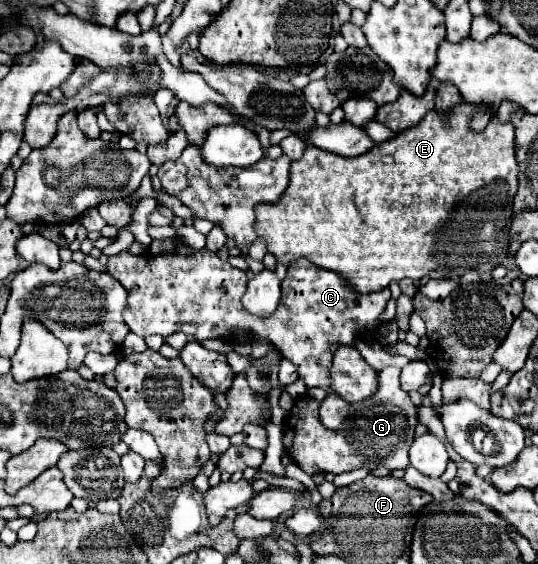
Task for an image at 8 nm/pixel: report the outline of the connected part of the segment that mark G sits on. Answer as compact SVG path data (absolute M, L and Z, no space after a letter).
M388 366L388 368L378 370L378 390L370 398L352 404L350 418L344 422L344 430L338 430L338 432L330 432L318 422L318 406L320 404L316 400L308 398L308 396L296 398L292 410L286 416L286 418L290 418L290 428L286 428L286 432L284 432L286 452L290 452L290 456L296 460L296 464L308 474L314 474L316 470L342 474L342 472L350 472L354 468L364 466L364 462L366 462L366 466L376 468L382 458L386 458L386 468L392 468L392 470L394 468L408 468L408 448L414 440L414 428L416 428L418 420L416 420L416 406L412 404L410 396L404 390L400 390L398 376L400 376L400 368L396 368L396 366Z

